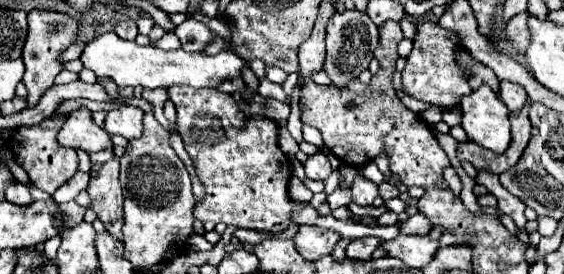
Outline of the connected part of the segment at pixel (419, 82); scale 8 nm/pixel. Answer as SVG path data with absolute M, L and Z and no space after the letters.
M423 22L417 26L417 38L413 40L413 44L415 44L413 52L407 58L401 78L405 92L417 100L435 106L443 106L443 108L457 106L461 96L467 96L471 92L465 74L455 62L455 48L461 44L459 38L449 30L437 30L435 22Z

